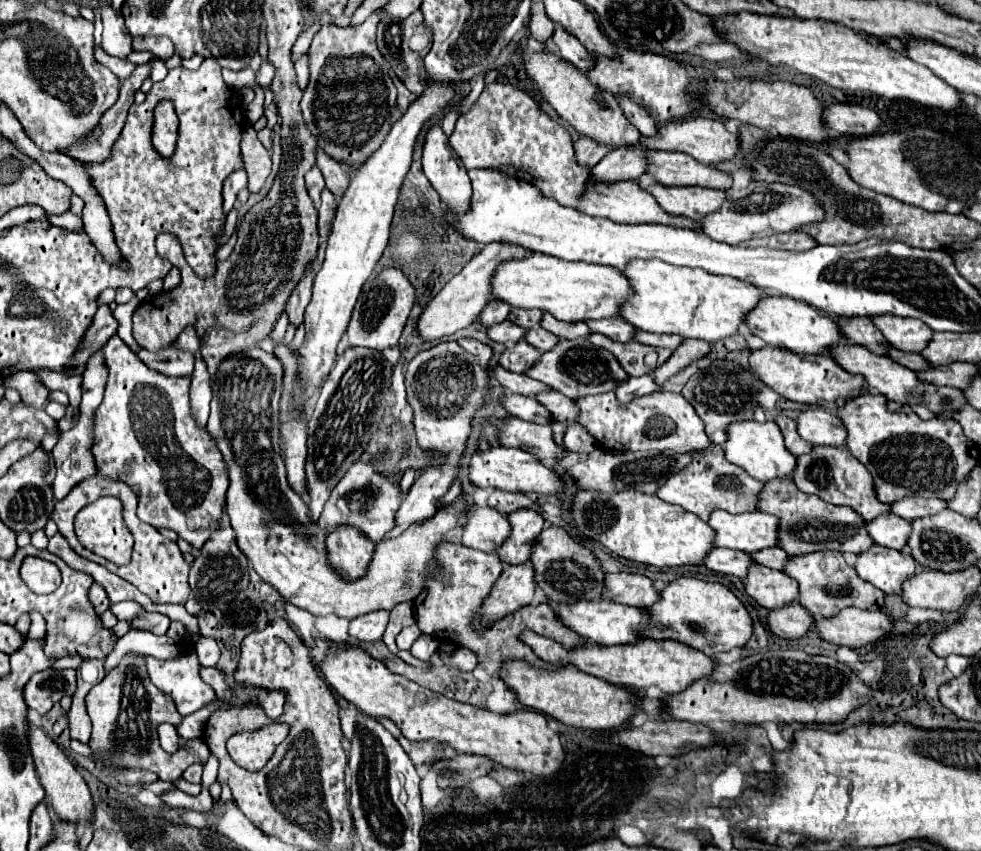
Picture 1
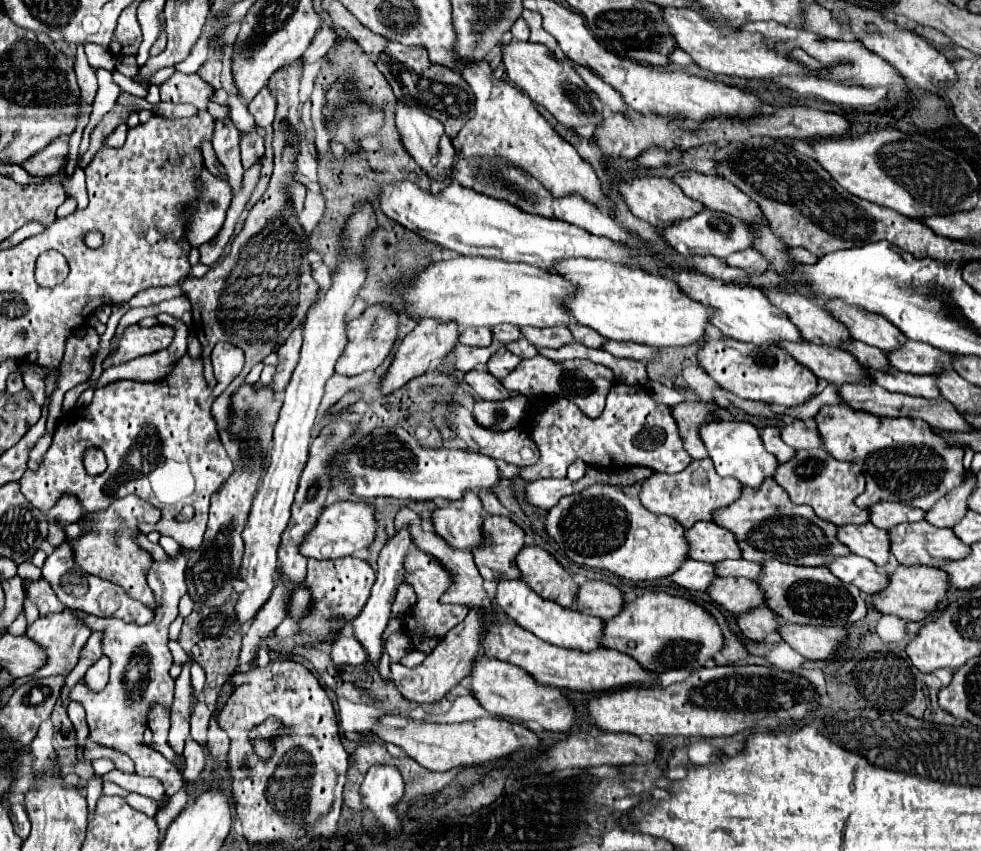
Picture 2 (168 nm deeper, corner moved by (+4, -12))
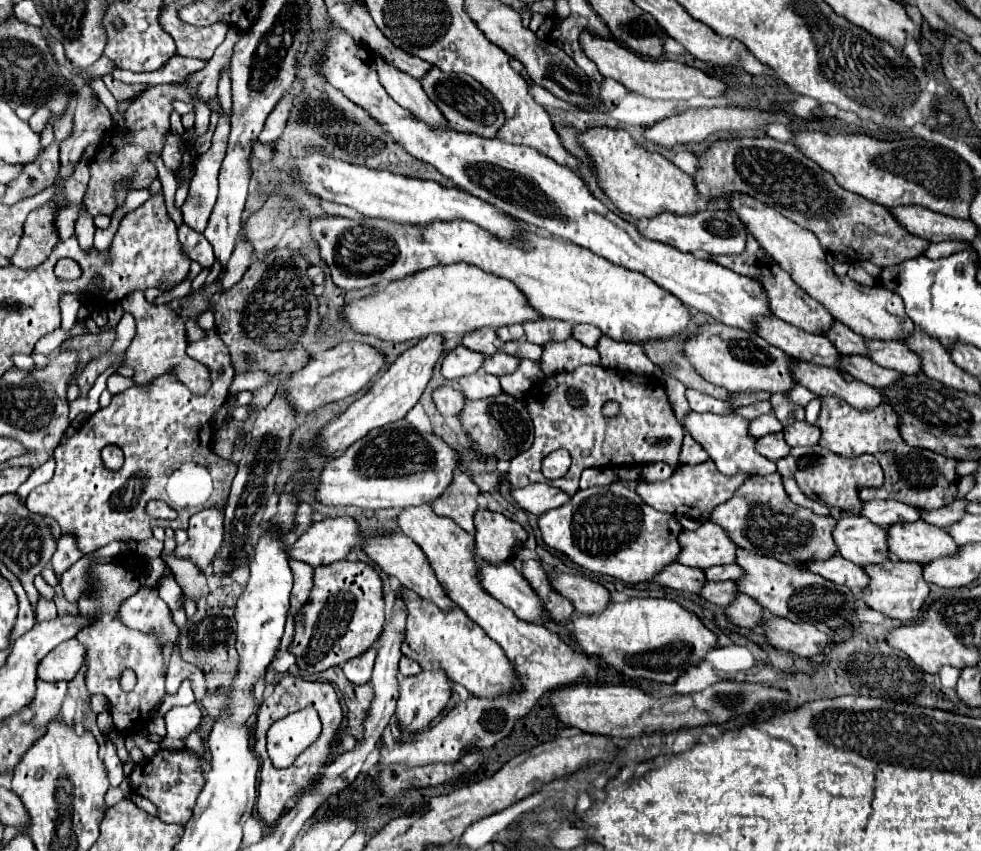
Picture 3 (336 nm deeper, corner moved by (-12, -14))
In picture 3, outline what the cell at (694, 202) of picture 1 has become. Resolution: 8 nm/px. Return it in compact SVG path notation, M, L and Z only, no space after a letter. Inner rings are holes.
M596 126L588 128L580 136L580 144L588 150L594 160L602 190L624 214L630 214L634 218L652 218L662 212L698 212L698 190L694 186L694 180L658 152L648 152L640 144L636 144L628 132Z

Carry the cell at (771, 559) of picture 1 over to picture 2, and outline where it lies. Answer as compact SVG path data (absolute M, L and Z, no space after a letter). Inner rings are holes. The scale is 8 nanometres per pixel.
M722 560L714 564L714 574L716 576L742 576L742 578L756 578L760 574L760 564L758 562L748 562L748 560Z

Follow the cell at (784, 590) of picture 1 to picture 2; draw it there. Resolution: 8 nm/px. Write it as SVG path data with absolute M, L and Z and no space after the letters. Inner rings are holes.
M714 578L712 584L706 588L706 594L712 602L734 614L764 604L760 588L756 588L752 580L744 578Z

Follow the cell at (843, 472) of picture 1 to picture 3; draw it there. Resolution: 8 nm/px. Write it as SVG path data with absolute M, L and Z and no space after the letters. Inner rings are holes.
M798 446L792 448L792 452L776 462L778 472L784 478L796 480L798 488L810 498L826 504L830 508L830 514L840 520L840 514L850 514L850 516L860 516L860 506L862 500L858 498L858 490L864 486L882 486L884 484L884 472L880 464L876 462L874 456L862 454L854 460L840 458L838 454L832 454L830 450L822 446Z

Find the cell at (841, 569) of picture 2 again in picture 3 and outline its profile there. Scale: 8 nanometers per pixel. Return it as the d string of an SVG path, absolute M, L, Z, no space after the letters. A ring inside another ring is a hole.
M834 556L830 560L822 560L822 562L810 562L804 564L806 570L820 574L836 584L844 584L852 590L864 590L864 586L868 586L868 574L864 574L862 566L856 566L854 562L848 562L846 558Z

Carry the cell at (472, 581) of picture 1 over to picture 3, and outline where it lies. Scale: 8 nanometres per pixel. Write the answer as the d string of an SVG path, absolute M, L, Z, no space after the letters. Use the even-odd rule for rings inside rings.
M384 534L382 538L374 538L370 542L364 544L364 552L390 576L396 576L404 588L412 588L416 594L420 594L420 598L428 598L430 602L436 602L436 606L440 606L442 610L446 610L448 606L454 606L454 602L448 598L448 594L444 594L444 588L440 586L432 566L428 566L428 558L424 556L424 552L420 550L420 546L416 546L408 536L404 534Z

